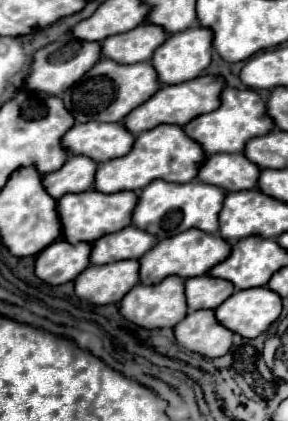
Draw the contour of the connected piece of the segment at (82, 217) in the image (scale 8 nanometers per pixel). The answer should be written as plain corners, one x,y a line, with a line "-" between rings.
86,190
78,194
64,194
58,200
58,214
62,222
62,234
68,242
96,242
98,238
118,232
130,226
130,210
134,210
136,194
122,190
122,194
98,194
98,190

